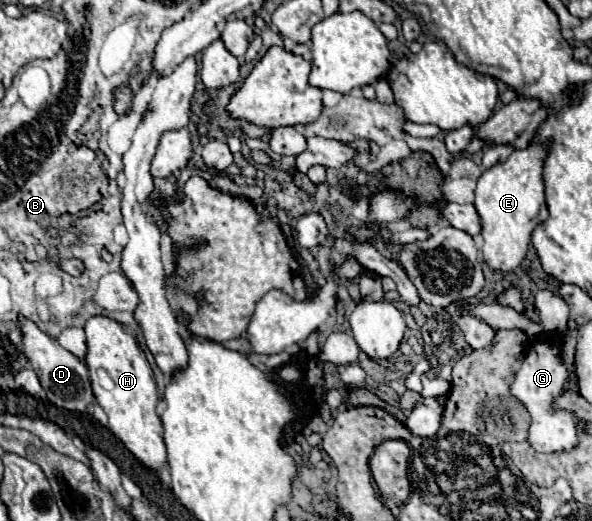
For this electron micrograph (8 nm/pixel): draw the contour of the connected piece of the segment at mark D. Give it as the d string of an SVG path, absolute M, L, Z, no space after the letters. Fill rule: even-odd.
M19 316L17 322L19 322L19 328L21 328L21 336L23 336L25 356L31 364L31 368L37 372L41 386L47 394L47 400L51 404L59 406L59 408L67 408L67 410L73 410L73 412L85 412L85 406L95 402L85 362L81 358L77 358L75 354L71 354L69 350L65 350L55 338L47 336L33 320Z

